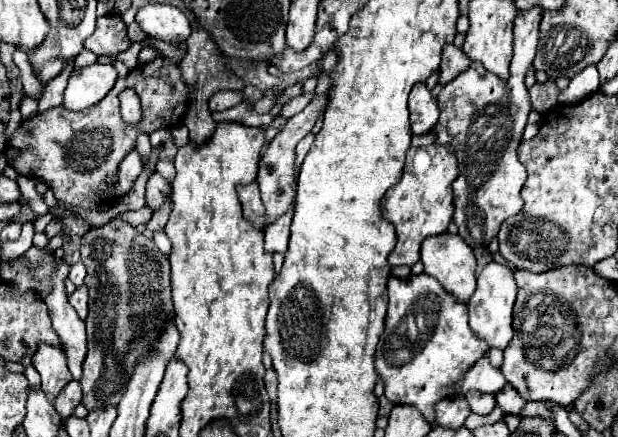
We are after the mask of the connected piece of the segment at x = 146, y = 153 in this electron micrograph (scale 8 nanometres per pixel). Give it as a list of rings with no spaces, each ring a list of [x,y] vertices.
[[[142,133],[138,136],[136,140],[136,150],[138,150],[144,165],[147,165],[152,150],[148,134]]]

